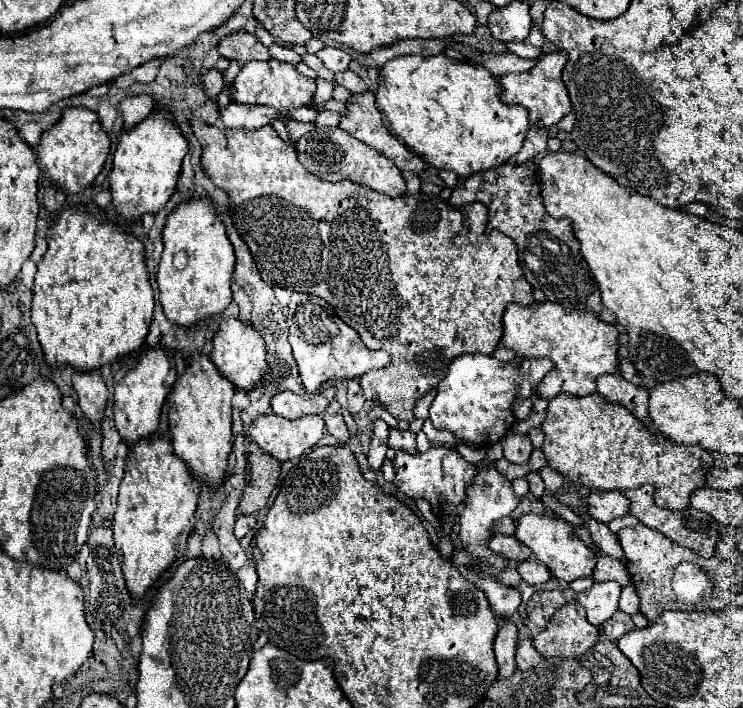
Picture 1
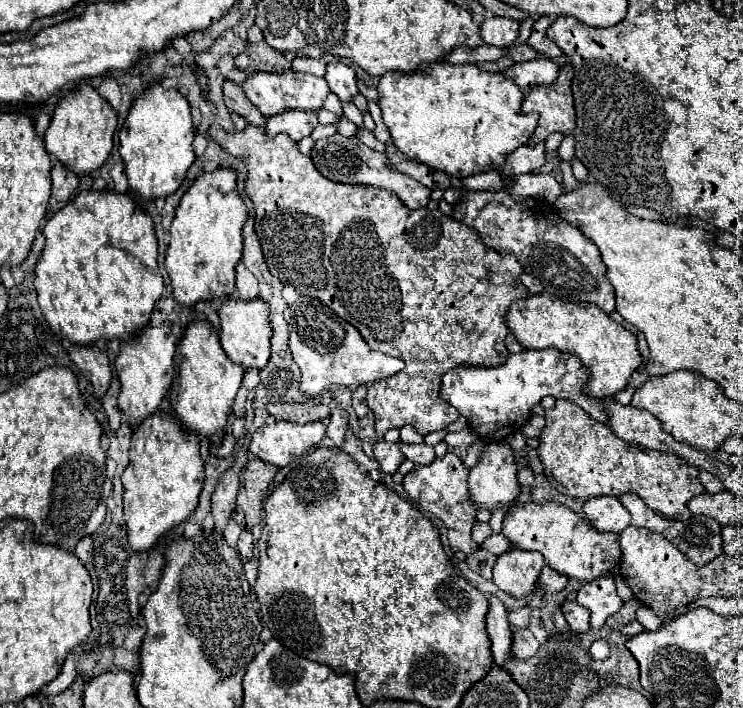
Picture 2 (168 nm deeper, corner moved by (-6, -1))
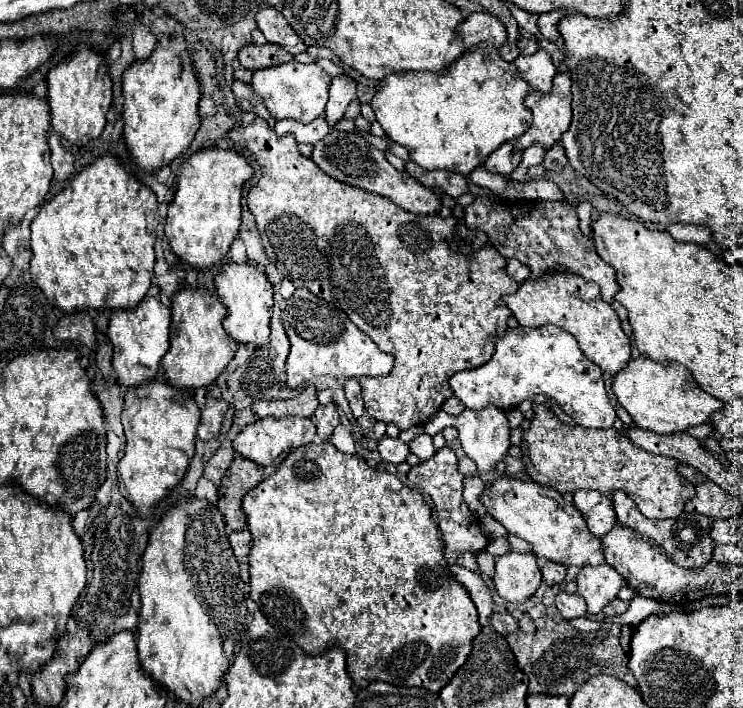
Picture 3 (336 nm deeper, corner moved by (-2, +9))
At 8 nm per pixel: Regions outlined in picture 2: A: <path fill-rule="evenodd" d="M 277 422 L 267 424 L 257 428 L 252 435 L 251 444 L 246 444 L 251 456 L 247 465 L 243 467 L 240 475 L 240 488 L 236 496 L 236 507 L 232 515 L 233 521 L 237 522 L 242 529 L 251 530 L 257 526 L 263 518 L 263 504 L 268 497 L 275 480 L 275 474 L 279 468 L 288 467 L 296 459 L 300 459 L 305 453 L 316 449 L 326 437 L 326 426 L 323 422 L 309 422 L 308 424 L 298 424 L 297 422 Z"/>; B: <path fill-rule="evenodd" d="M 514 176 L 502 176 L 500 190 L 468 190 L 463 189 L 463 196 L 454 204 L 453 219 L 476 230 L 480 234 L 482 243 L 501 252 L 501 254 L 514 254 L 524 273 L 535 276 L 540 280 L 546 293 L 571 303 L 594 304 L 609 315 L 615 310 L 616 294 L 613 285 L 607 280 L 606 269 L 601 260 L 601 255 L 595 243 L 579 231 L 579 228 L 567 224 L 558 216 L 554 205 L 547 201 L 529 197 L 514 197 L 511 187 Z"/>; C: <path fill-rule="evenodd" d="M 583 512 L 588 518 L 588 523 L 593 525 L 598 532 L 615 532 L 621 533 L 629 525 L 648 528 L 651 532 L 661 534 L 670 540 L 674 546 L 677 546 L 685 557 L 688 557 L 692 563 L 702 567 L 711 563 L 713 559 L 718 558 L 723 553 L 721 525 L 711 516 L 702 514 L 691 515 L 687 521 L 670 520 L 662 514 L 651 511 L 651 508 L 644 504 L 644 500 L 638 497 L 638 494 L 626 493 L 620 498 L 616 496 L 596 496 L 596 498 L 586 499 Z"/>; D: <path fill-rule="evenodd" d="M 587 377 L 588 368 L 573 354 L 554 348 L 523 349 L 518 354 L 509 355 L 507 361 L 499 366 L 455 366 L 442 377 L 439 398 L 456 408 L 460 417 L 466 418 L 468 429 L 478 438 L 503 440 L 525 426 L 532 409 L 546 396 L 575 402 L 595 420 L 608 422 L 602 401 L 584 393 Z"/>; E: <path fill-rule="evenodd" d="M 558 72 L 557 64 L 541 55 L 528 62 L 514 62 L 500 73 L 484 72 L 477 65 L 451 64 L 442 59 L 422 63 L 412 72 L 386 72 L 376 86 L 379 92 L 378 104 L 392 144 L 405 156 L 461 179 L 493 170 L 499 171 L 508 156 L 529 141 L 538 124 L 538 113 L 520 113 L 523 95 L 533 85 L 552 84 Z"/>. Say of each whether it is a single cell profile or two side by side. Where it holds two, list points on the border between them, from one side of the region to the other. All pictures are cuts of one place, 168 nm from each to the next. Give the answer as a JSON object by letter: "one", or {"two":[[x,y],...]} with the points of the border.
{"A":{"two":[[253,457],[255,456],[262,461],[273,463],[278,468]]},"B":"one","C":{"two":[[619,498],[620,503],[630,514],[631,524]]},"D":"one","E":{"two":[[499,73],[509,77],[523,93]]}}

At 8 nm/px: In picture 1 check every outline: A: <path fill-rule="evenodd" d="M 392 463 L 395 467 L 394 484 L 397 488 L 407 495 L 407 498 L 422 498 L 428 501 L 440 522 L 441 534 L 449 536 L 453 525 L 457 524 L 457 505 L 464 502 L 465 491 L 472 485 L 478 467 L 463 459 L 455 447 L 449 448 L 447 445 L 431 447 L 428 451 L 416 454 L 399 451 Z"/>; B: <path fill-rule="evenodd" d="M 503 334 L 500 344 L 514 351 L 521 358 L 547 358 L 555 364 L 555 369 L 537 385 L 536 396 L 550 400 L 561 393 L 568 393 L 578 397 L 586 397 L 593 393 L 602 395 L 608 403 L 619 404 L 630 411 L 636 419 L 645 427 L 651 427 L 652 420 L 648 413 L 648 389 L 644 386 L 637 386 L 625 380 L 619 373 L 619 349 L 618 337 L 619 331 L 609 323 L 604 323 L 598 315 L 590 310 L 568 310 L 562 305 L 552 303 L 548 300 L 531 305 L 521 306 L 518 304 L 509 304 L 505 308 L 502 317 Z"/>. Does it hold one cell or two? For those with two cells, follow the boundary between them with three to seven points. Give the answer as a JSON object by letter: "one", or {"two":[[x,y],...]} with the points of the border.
{"A":"one","B":{"two":[[618,372],[602,374],[595,381],[596,392]]}}

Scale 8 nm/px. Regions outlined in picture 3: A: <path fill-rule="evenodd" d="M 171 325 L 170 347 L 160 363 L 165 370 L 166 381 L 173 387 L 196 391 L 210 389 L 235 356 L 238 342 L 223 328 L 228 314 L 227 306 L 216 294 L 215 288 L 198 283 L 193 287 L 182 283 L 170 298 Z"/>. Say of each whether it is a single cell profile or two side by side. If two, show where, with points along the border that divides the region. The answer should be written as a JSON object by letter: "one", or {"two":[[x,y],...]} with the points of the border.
{"A":"one"}

